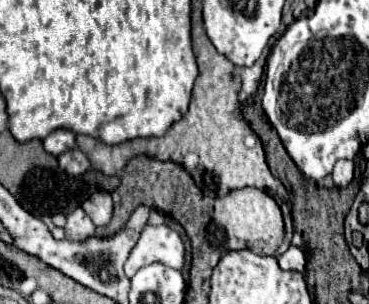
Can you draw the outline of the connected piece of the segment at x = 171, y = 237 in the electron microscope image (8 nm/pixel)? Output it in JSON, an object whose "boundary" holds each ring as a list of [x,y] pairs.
{"boundary":[[[147,224],[129,254],[125,264],[125,274],[131,278],[139,268],[161,262],[171,268],[183,268],[185,264],[185,244],[181,236],[169,226],[151,226]]]}

